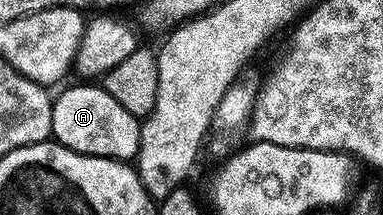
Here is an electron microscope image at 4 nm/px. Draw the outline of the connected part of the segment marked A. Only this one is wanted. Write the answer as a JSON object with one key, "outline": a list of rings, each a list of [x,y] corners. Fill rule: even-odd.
{"outline":[[[78,83],[71,89],[63,88],[62,94],[54,97],[52,111],[53,140],[63,145],[68,151],[79,153],[85,157],[99,157],[109,161],[130,163],[135,160],[140,151],[142,138],[142,121],[124,111],[112,95],[108,95],[105,87],[94,83]]]}

